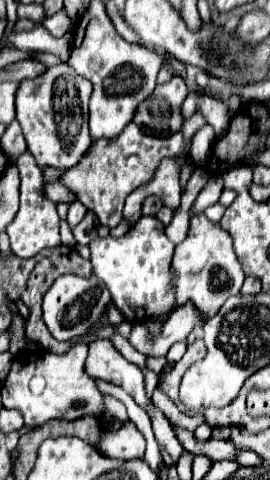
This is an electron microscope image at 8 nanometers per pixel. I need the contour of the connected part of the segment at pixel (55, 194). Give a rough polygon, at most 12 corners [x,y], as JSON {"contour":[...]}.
{"contour":[[59,181],[43,185],[43,197],[53,203],[75,199],[73,193],[59,185]]}

